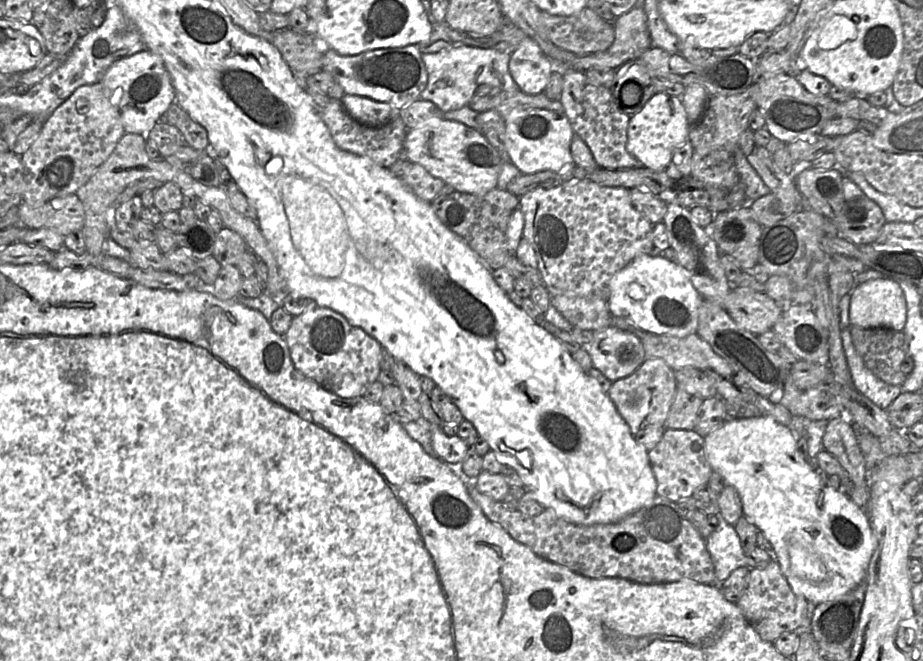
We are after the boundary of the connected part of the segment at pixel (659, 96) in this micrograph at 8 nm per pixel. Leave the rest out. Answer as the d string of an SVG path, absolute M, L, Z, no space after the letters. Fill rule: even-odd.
M656 92L638 113L630 116L627 151L642 166L654 171L666 170L675 151L688 140L691 127L681 97Z

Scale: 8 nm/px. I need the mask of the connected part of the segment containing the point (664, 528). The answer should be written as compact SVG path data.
M467 482L472 499L485 516L537 556L593 578L616 578L636 583L694 581L716 584L714 565L705 539L680 512L677 504L655 496L643 507L618 520L592 525L570 523L552 511L526 516L480 493Z

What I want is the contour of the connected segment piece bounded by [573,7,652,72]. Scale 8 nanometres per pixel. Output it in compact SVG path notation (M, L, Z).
M642 7L615 18L613 22L615 39L603 52L577 56L574 69L585 72L589 69L617 69L629 61L636 60L652 47L648 34L647 16Z

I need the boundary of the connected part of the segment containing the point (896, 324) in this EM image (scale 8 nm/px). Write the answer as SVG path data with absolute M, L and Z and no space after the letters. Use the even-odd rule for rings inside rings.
M889 278L857 284L851 293L849 318L851 326L902 331L907 319L903 290Z

